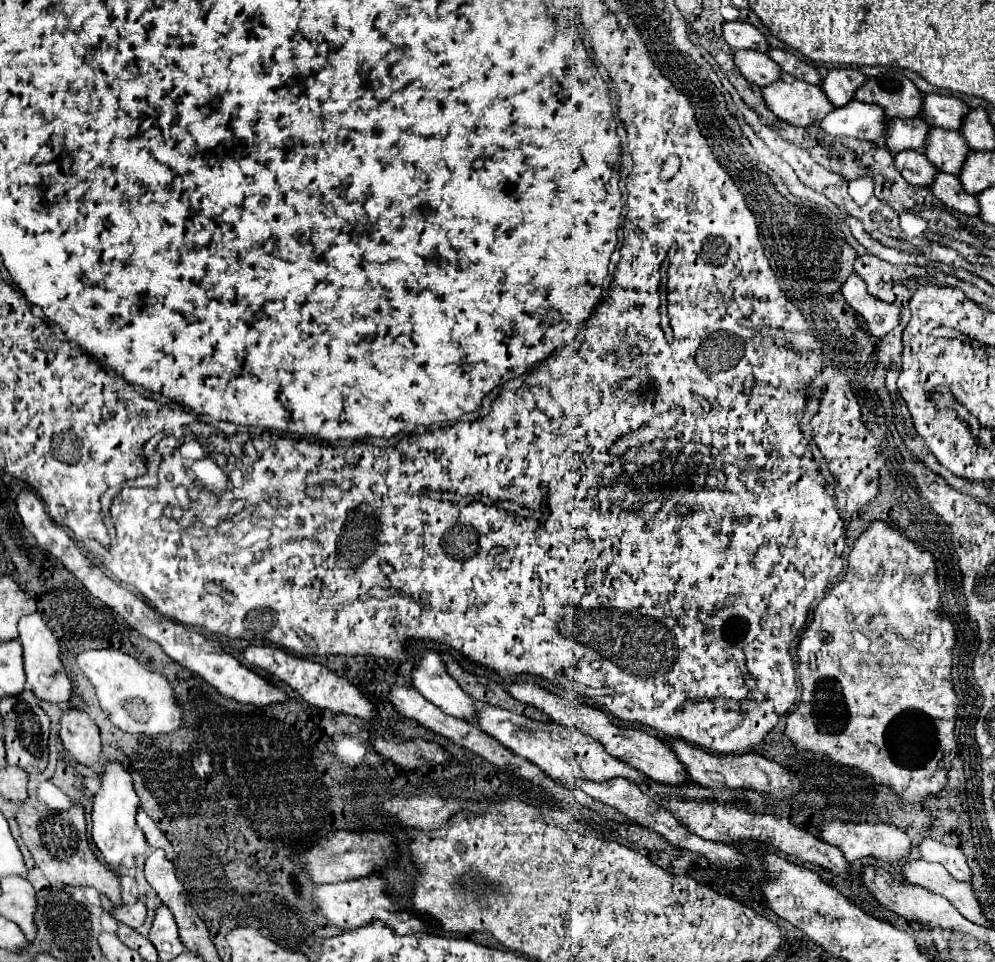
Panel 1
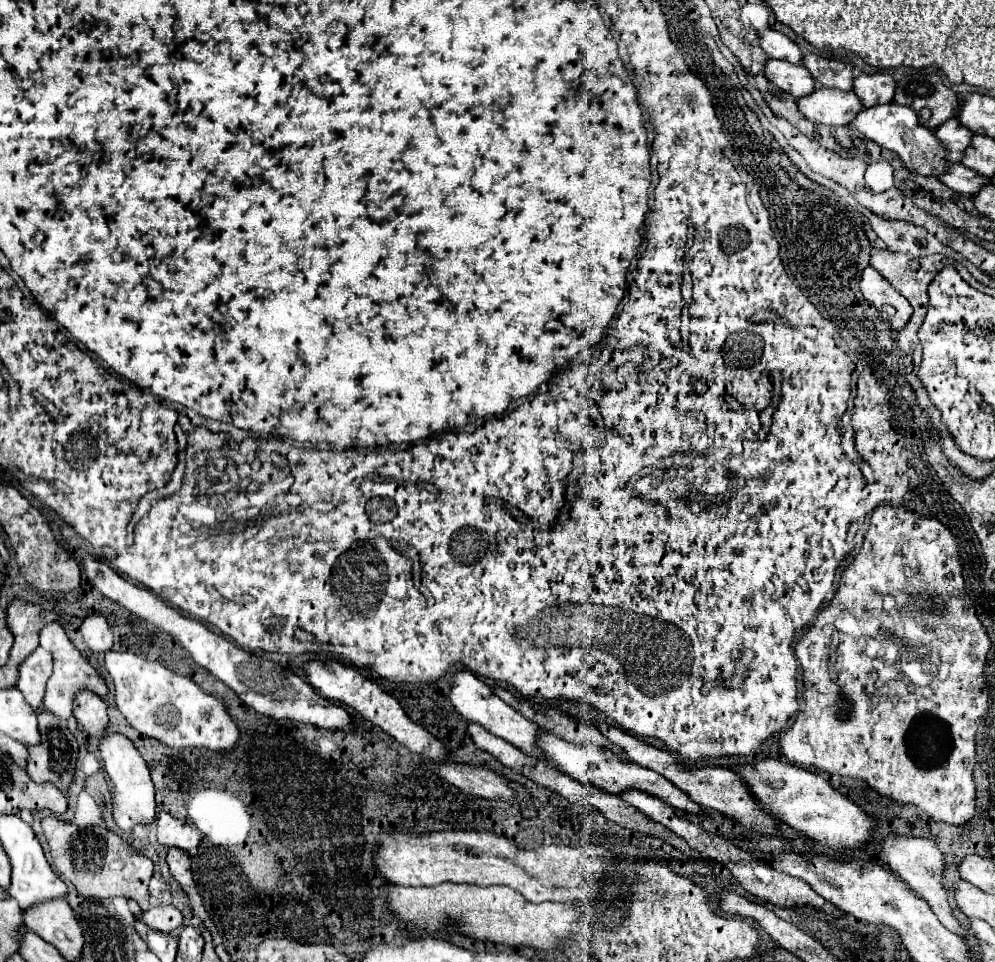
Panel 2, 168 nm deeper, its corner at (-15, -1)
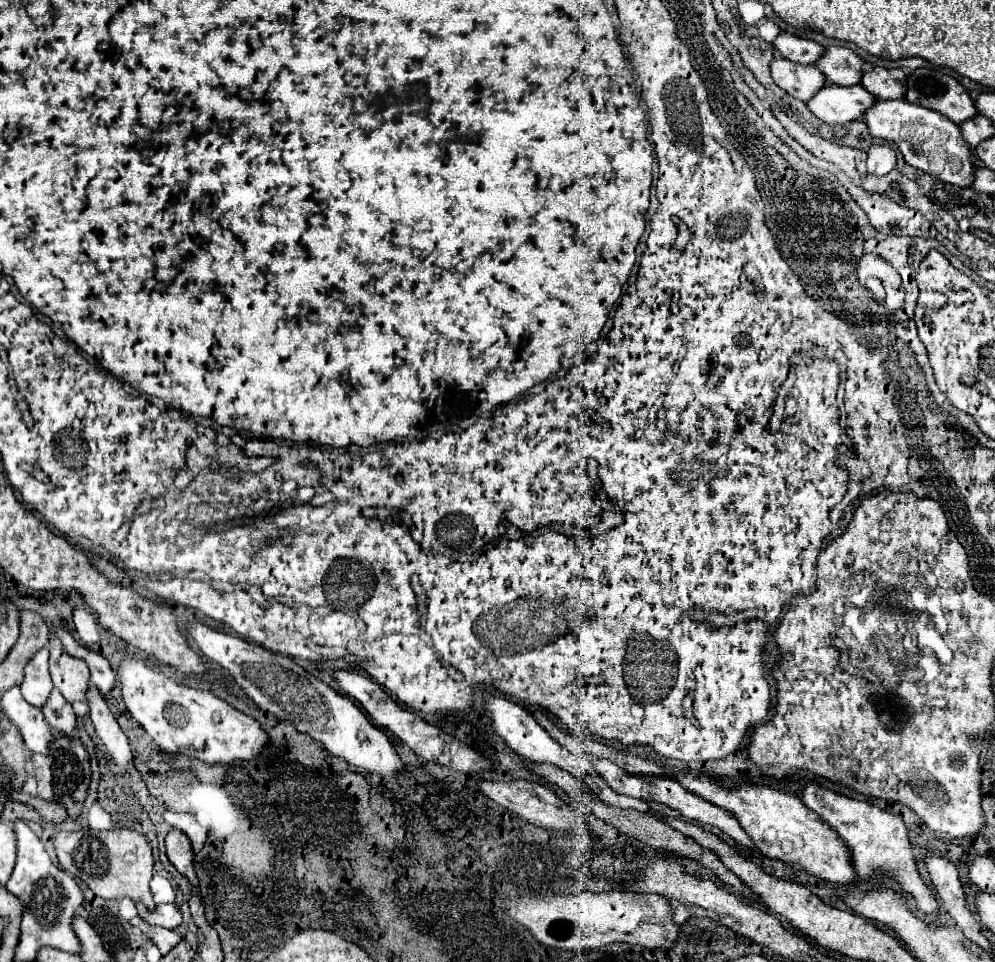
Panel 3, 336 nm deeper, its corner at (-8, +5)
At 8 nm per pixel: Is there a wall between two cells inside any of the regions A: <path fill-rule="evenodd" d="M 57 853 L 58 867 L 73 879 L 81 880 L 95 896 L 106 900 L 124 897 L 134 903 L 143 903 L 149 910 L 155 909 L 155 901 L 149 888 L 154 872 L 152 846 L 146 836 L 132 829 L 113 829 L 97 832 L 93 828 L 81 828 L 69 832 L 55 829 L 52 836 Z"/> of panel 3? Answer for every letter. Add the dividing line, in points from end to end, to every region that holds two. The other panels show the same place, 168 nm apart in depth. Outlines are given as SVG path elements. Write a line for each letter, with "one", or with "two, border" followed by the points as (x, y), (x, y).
A: one

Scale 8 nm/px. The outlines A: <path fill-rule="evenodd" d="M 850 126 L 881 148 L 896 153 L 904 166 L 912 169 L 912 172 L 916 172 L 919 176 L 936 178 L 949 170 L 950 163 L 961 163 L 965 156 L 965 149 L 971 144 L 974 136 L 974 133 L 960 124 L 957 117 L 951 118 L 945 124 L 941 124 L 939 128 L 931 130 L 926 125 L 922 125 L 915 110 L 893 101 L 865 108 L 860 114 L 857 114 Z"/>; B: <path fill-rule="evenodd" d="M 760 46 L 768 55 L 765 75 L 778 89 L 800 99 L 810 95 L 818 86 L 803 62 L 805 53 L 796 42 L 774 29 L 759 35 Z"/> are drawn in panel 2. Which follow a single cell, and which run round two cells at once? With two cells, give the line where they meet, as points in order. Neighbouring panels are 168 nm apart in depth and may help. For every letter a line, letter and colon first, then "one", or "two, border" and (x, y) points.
A: two, border (934, 130), (933, 132), (945, 147), (946, 157), (951, 162)
B: two, border (769, 59), (783, 59), (801, 65)

